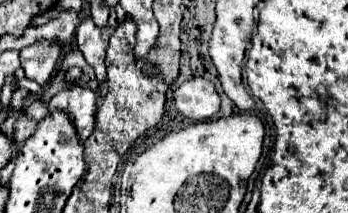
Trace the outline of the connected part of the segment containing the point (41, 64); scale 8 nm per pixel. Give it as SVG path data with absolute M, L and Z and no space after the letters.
M36 40L32 46L20 50L20 62L26 72L26 78L36 80L44 86L46 80L52 78L60 54L62 46L50 40Z

